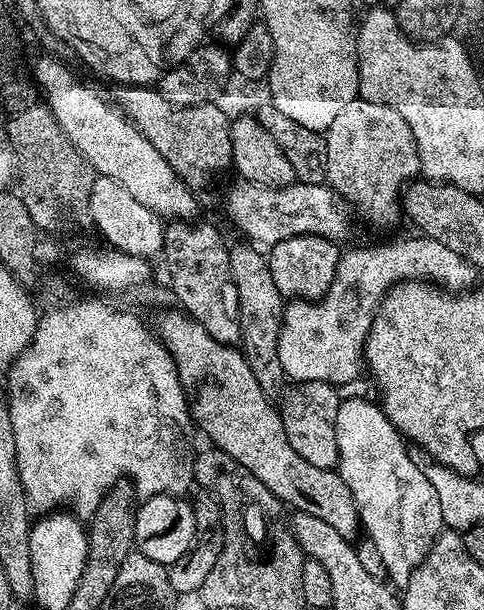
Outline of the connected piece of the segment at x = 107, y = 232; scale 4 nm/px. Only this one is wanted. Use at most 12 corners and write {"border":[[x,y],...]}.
{"border":[[98,175],[90,223],[115,252],[149,260],[164,223],[124,185]]}

